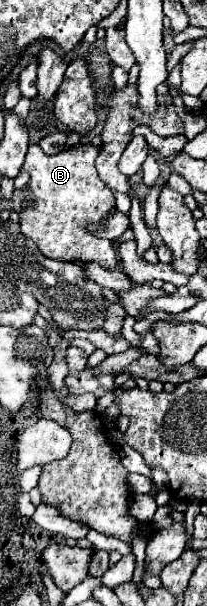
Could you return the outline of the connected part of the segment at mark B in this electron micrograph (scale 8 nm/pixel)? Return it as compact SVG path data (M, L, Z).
M29 145L23 171L31 175L31 181L23 189L27 207L19 213L21 233L33 239L33 243L45 257L61 261L95 261L105 269L115 269L119 261L113 243L107 239L99 239L85 229L91 223L101 225L109 211L115 207L113 191L97 175L97 155L99 147L93 145L79 145L57 155L45 155L39 145Z

